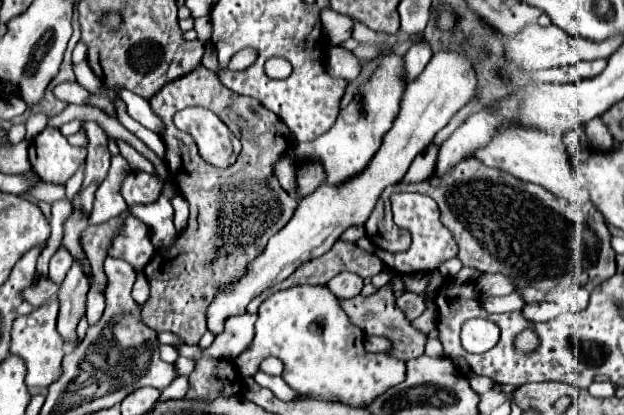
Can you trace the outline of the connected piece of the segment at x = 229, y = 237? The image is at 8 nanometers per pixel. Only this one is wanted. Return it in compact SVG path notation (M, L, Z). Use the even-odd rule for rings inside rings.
M198 66L196 70L192 70L192 72L190 72L190 76L182 76L180 80L174 80L172 84L166 84L166 86L164 86L164 90L160 90L160 92L156 94L156 98L152 98L152 110L154 110L154 112L156 112L156 114L158 114L158 116L160 116L160 118L162 118L162 120L166 122L166 132L164 132L164 142L166 142L166 148L168 148L168 152L166 152L166 156L168 156L168 166L170 166L170 168L176 168L176 170L174 170L174 184L178 186L178 192L182 192L182 196L186 196L188 204L192 204L192 206L196 206L196 208L198 208L198 228L196 228L194 232L188 232L188 230L186 230L186 234L184 234L184 246L182 246L182 234L180 234L180 236L178 236L178 240L176 240L176 244L174 244L174 246L172 246L170 250L158 250L158 252L156 252L156 254L152 256L152 260L150 260L148 264L146 264L146 268L144 268L144 274L146 274L146 278L148 278L148 284L150 284L150 300L148 300L148 302L144 304L144 308L142 308L142 316L144 316L144 324L148 324L148 326L150 326L152 330L156 330L156 332L172 332L172 334L176 334L178 338L182 338L182 340L184 340L184 344L188 344L188 346L194 346L194 344L198 344L198 340L200 340L200 338L202 338L202 334L206 332L206 308L208 308L208 304L212 302L212 298L216 296L214 292L218 292L218 290L220 290L220 288L224 288L224 286L230 286L232 282L236 282L236 280L238 280L238 278L240 278L240 276L244 274L244 270L246 270L246 264L248 264L248 262L252 262L252 260L254 260L254 258L256 258L256 256L258 256L258 254L260 254L260 252L264 250L264 244L268 242L268 238L270 238L270 236L272 236L274 232L278 232L280 228L284 228L284 224L288 224L288 218L290 218L290 216L293 215L294 211L296 210L296 206L298 206L298 200L296 200L296 198L292 198L292 196L290 196L290 194L288 194L288 192L286 192L286 190L284 190L284 188L280 186L280 182L276 180L276 174L274 174L274 164L276 164L276 162L278 162L278 160L282 158L282 154L286 152L286 148L288 148L288 144L290 144L290 140L292 140L292 134L290 134L288 126L286 126L286 124L284 124L284 122L282 122L282 120L280 120L280 118L278 118L278 116L276 116L276 114L274 114L272 110L264 108L264 106L262 106L262 104L260 104L258 100L254 100L254 98L248 98L248 96L240 96L240 94L234 94L234 92L230 92L228 88L224 88L224 86L222 86L222 84L218 82L218 78L216 78L216 72L212 72L212 70L204 68L204 66ZM188 106L204 106L204 108L208 108L208 110L212 110L212 112L218 112L220 120L222 120L222 122L224 122L226 126L230 126L230 130L232 130L232 132L234 132L234 134L236 134L236 136L240 138L240 142L242 142L242 152L240 152L238 160L236 160L236 162L234 162L234 164L232 164L230 168L224 168L224 170L222 170L222 168L216 168L216 166L208 164L208 162L206 162L204 158L200 158L200 156L198 156L198 150L196 150L196 148L184 148L184 138L182 138L182 132L174 132L174 122L172 122L172 112L176 112L176 110L182 110L182 108L188 108Z

